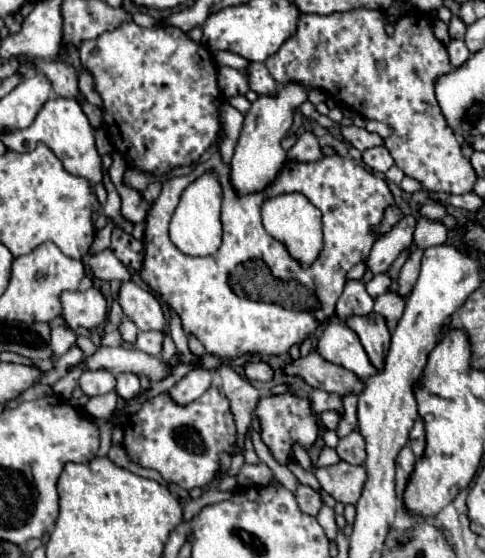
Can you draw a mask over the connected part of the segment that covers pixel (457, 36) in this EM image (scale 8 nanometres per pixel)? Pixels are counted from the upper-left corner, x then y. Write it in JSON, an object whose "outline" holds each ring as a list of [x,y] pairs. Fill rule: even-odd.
{"outline":[[[452,16],[448,30],[450,30],[450,38],[452,40],[462,40],[464,38],[464,32],[466,32],[466,24],[458,16]]]}

